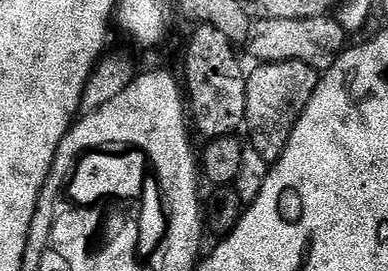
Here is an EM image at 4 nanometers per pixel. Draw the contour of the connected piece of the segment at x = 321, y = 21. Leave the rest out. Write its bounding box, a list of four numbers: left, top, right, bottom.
[245,17,348,72]

